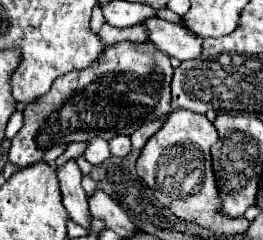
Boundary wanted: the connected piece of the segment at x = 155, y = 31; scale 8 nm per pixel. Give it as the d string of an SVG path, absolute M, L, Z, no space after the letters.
M150 16L144 20L144 26L148 30L148 38L152 40L152 44L168 56L174 56L178 60L190 60L196 58L202 50L202 38L194 36L182 24Z

